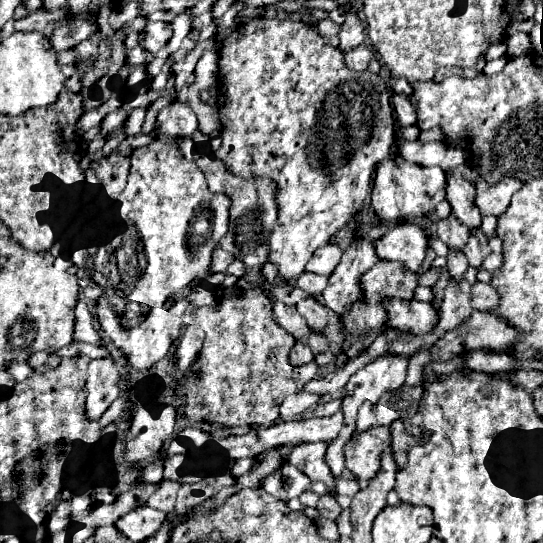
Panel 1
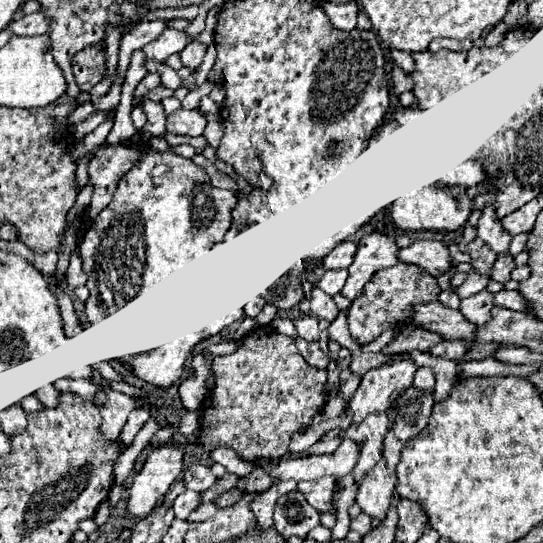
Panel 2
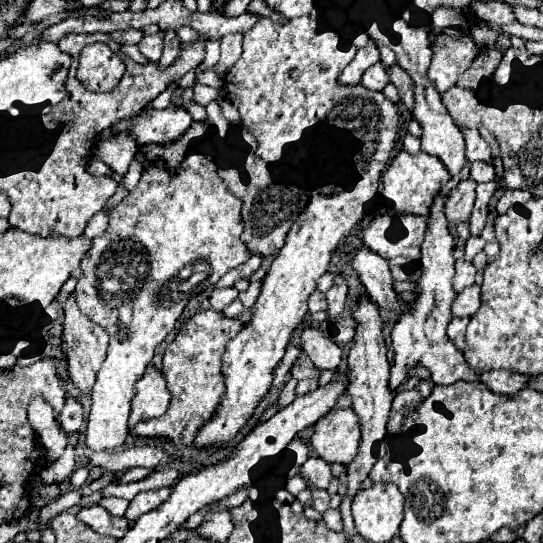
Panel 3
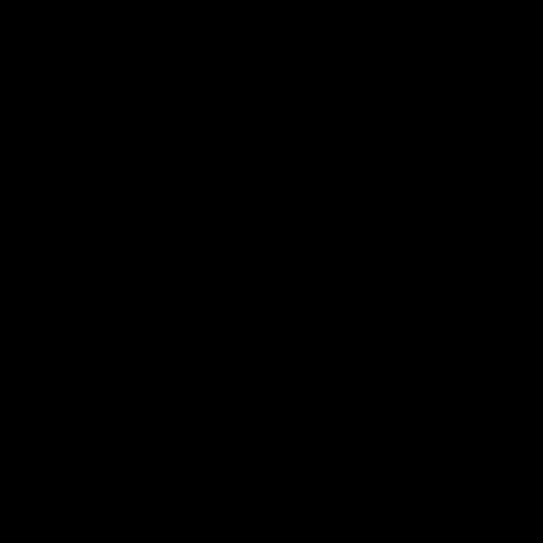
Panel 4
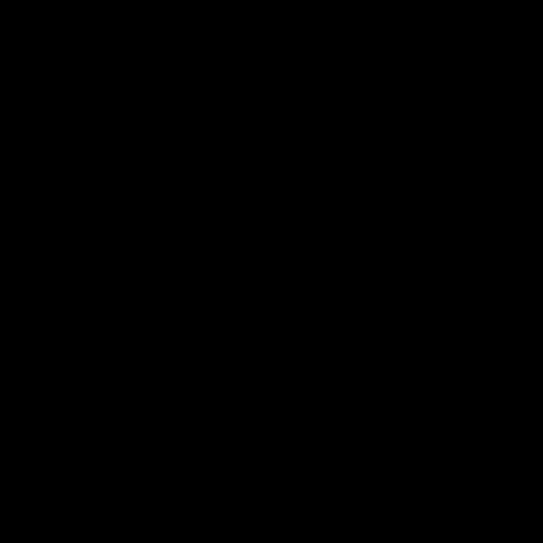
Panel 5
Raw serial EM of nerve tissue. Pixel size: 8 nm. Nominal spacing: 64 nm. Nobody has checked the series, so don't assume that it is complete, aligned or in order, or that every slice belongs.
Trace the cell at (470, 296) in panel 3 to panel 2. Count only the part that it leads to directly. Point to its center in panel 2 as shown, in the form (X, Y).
(508, 298)

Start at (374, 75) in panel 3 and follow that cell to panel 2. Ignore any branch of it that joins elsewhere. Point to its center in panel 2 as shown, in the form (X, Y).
(345, 18)

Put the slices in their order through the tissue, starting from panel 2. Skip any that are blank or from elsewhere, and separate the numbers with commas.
2, 1, 3

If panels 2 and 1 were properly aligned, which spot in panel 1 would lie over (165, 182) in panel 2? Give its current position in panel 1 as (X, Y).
(166, 185)

